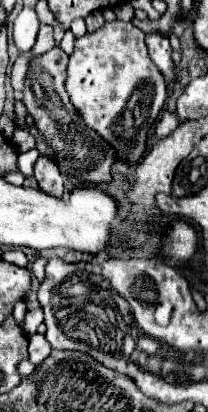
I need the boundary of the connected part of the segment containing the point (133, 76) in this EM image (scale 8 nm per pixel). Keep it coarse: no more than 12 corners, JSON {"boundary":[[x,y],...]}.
{"boundary":[[145,32],[81,36],[67,92],[85,124],[137,166],[167,98]]}

